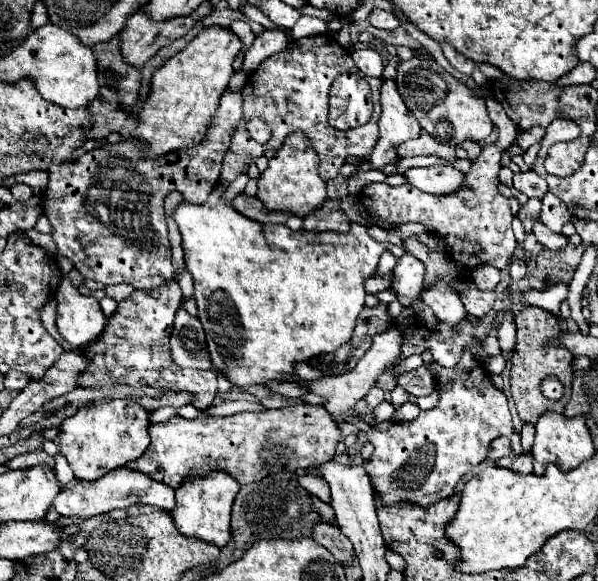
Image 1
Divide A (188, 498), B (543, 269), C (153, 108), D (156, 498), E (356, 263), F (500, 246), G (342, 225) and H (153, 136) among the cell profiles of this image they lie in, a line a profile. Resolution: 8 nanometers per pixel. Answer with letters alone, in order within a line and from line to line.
A
B
C H
D
E
F
G

